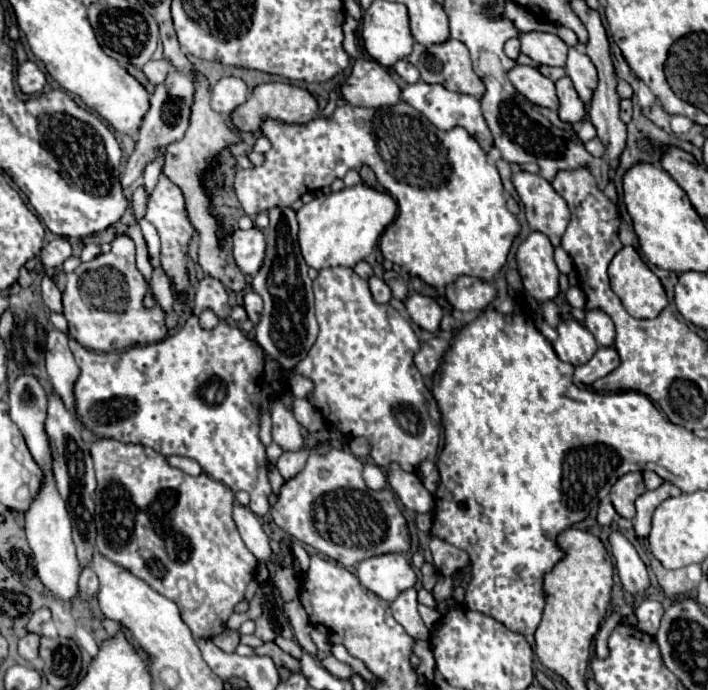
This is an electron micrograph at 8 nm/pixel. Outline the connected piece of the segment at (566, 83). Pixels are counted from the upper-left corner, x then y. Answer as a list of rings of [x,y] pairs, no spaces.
[[[562,77],[556,81],[556,93],[558,93],[558,99],[560,99],[560,119],[562,121],[568,121],[568,123],[578,123],[584,119],[586,115],[586,109],[584,109],[584,103],[580,101],[570,77]]]

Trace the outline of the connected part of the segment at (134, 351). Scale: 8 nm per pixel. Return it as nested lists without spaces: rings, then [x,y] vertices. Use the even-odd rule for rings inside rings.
[[[192,315],[188,319],[188,323],[168,335],[166,339],[158,341],[158,343],[152,343],[152,345],[144,345],[144,347],[132,347],[128,351],[122,353],[92,353],[90,349],[82,347],[80,343],[76,343],[74,339],[70,339],[70,349],[76,357],[76,363],[80,367],[80,377],[76,381],[76,387],[74,387],[74,397],[76,397],[76,415],[78,419],[82,421],[84,427],[88,427],[90,431],[94,431],[96,435],[104,435],[104,437],[110,437],[110,439],[116,439],[116,441],[122,441],[122,443],[140,443],[144,447],[152,447],[154,451],[162,453],[162,455],[182,455],[182,457],[190,457],[194,459],[196,463],[200,463],[202,471],[208,473],[210,477],[214,477],[216,481],[222,481],[226,483],[232,491],[248,491],[252,493],[252,511],[256,515],[266,515],[268,509],[270,509],[270,503],[268,503],[268,495],[272,493],[270,489],[270,483],[268,483],[268,459],[266,459],[266,447],[262,445],[260,437],[258,437],[258,431],[260,431],[260,413],[262,411],[270,411],[272,409],[272,403],[276,397],[282,395],[284,387],[288,387],[288,377],[286,373],[282,371],[278,359],[272,359],[258,343],[256,339],[250,339],[246,337],[236,325],[230,325],[226,321],[220,321],[220,325],[216,325],[214,329],[202,329],[200,323],[198,323],[198,317]],[[266,373],[272,373],[272,387],[268,385],[268,381],[264,379]]]

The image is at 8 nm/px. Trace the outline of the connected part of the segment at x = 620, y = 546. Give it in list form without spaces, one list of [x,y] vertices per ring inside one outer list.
[[[618,531],[610,535],[610,545],[612,545],[612,555],[616,561],[616,569],[624,591],[628,591],[630,595],[636,595],[636,593],[642,595],[650,587],[650,579],[648,579],[646,565],[638,557],[634,545]]]

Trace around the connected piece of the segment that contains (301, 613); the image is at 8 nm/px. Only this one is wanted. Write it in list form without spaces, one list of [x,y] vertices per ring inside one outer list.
[[[296,599],[296,601],[290,601],[284,605],[284,613],[288,615],[290,619],[290,625],[294,629],[294,639],[302,645],[302,649],[310,655],[316,655],[316,645],[312,643],[310,639],[310,631],[312,631],[312,623],[308,621],[308,613],[304,611],[302,603]]]

